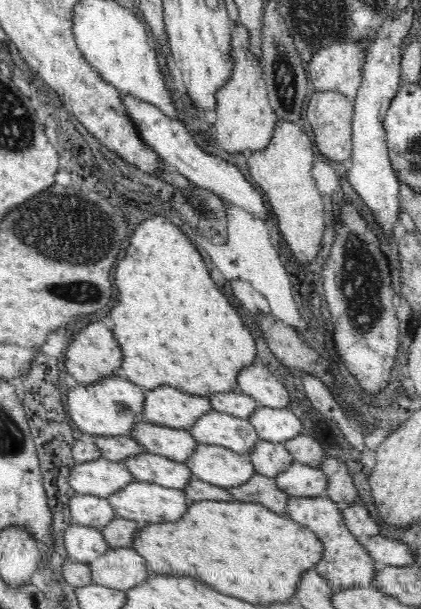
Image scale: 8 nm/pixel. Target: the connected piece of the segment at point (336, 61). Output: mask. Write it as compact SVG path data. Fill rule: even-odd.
M331 43L317 49L305 67L316 91L336 91L353 101L361 85L363 57L362 43Z

